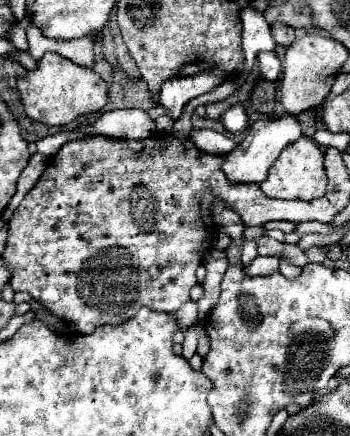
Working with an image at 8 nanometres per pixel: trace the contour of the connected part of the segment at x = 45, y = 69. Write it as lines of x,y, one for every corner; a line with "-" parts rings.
46,53
36,61
36,69
16,77
16,83
26,115
46,125
68,125
76,117
94,113
106,105
106,81
92,67
82,67
58,53

